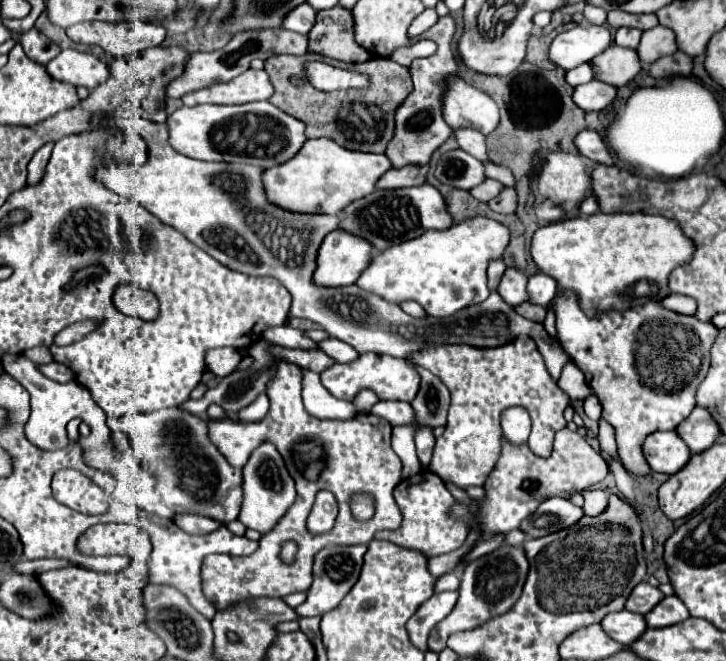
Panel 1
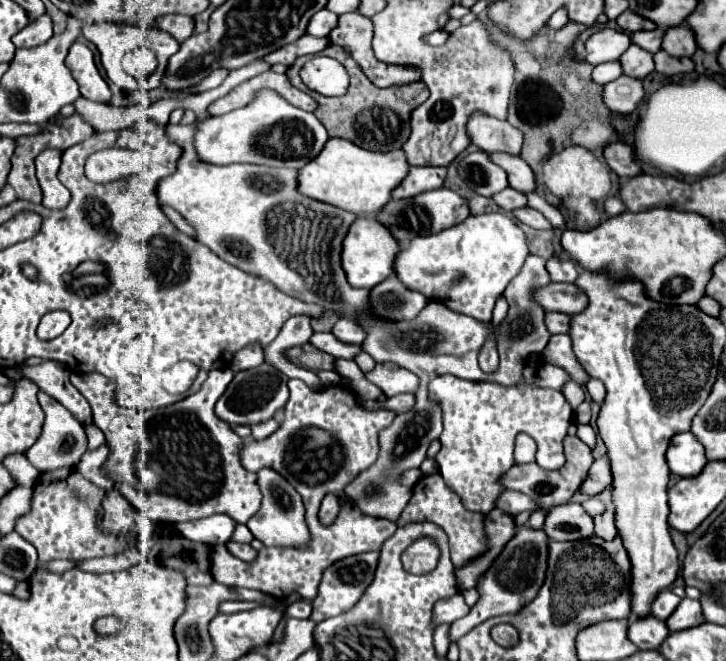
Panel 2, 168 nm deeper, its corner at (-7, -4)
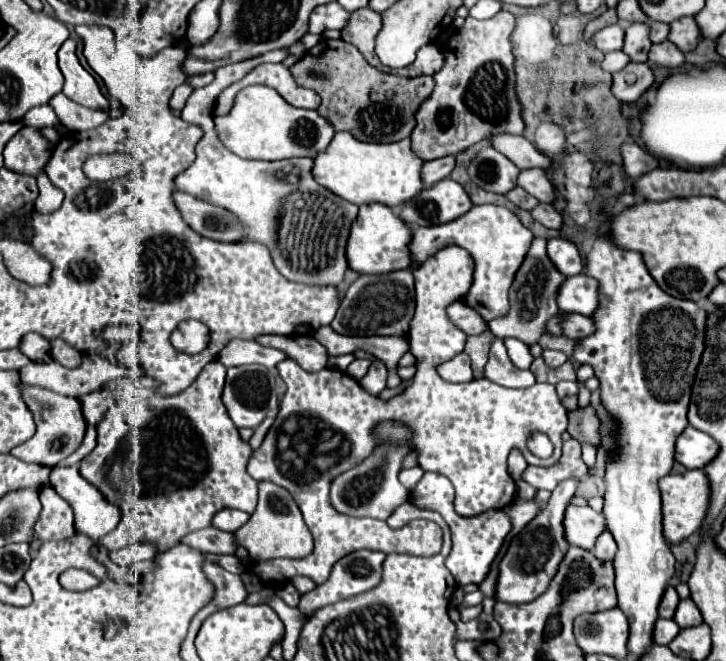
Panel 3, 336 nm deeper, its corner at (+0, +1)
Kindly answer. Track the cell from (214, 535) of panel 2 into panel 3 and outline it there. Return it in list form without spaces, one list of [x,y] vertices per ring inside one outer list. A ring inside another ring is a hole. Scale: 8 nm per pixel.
[[[222,510],[218,514],[214,514],[214,522],[212,526],[218,530],[226,530],[226,532],[236,532],[242,524],[246,524],[250,516],[242,510]]]

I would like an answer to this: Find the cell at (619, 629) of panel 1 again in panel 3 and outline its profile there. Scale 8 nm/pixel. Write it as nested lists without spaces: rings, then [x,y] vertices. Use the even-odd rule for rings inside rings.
[[[658,618],[656,626],[654,626],[654,644],[668,644],[676,634],[680,632],[678,624],[674,620],[664,620],[664,618]]]

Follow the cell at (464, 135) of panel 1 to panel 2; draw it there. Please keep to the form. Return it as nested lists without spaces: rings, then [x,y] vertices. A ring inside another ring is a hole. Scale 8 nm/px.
[[[489,155],[493,161],[497,161],[499,165],[505,165],[507,167],[507,175],[509,175],[509,185],[515,189],[515,191],[521,191],[521,193],[533,193],[537,189],[537,183],[535,183],[535,173],[533,169],[521,159],[521,157],[515,157],[515,155]]]

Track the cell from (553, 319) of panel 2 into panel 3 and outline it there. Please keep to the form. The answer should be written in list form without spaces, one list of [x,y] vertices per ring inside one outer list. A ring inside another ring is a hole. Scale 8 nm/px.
[[[564,314],[562,318],[562,330],[566,338],[584,338],[586,334],[594,332],[594,322],[588,316],[582,314]]]

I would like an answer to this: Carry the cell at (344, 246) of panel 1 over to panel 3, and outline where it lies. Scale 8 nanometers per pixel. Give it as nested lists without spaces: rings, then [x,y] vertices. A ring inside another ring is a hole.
[[[364,204],[360,206],[358,218],[350,228],[350,238],[346,244],[348,268],[358,274],[386,274],[392,270],[402,270],[410,266],[408,252],[410,228],[384,204]]]

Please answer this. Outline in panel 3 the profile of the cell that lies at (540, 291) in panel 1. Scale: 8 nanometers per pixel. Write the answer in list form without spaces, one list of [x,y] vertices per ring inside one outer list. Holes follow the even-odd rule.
[[[566,238],[548,240],[548,256],[552,258],[554,266],[562,270],[564,276],[574,276],[582,272],[582,258],[578,254],[578,248]]]

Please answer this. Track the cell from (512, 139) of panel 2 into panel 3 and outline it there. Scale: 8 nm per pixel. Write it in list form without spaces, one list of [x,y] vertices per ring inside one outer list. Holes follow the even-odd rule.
[[[494,134],[490,136],[490,144],[518,168],[548,168],[552,164],[552,160],[538,152],[524,136]]]

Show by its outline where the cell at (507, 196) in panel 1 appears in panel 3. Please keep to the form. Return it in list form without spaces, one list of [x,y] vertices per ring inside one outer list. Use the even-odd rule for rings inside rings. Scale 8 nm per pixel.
[[[538,204],[536,208],[530,210],[530,214],[532,214],[532,218],[536,222],[540,222],[540,224],[544,224],[548,228],[560,230],[560,226],[562,226],[562,216],[550,204]]]

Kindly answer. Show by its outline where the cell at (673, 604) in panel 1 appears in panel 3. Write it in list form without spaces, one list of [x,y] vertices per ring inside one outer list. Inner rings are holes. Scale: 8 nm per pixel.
[[[684,598],[684,600],[680,600],[680,604],[676,608],[674,622],[678,622],[680,628],[698,626],[698,624],[702,624],[702,614],[700,614],[698,606],[690,598]]]

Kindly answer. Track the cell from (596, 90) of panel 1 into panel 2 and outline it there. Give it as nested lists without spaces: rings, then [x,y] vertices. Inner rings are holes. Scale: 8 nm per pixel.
[[[621,75],[619,79],[607,83],[603,91],[605,105],[615,113],[631,113],[641,103],[643,95],[643,81],[629,75]]]

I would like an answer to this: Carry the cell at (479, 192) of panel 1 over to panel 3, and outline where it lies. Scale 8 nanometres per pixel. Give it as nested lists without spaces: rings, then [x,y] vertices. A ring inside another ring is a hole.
[[[516,188],[516,190],[508,192],[506,198],[508,198],[512,204],[516,204],[518,208],[522,208],[522,210],[532,210],[532,208],[538,204],[538,200],[536,200],[534,196],[526,194],[526,190],[522,190],[522,188]]]

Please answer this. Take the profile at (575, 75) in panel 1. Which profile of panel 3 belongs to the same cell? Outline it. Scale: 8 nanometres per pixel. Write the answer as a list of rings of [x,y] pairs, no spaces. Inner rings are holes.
[[[608,52],[606,56],[604,56],[604,60],[602,60],[602,70],[606,70],[606,72],[618,72],[618,70],[622,70],[626,64],[628,64],[630,60],[628,60],[628,56],[624,54],[624,52]]]

